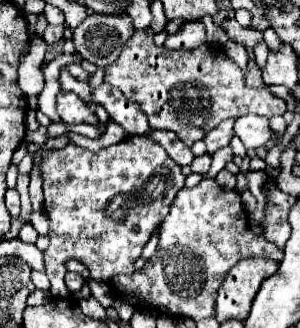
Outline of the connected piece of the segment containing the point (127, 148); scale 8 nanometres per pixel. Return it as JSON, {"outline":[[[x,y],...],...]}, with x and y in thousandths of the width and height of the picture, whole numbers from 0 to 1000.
{"outline":[[[430,415],[363,451],[330,463],[283,457],[230,433],[203,457],[170,457],[150,476],[123,476],[143,537],[143,634],[163,659],[163,750],[143,768],[150,835],[170,854],[163,890],[180,909],[227,909],[217,848],[217,799],[250,787],[283,805],[303,829],[303,848],[323,860],[363,860],[383,835],[437,835],[450,793],[470,780],[477,750],[497,738],[510,707],[530,695],[537,671],[563,652],[583,591],[617,567],[617,537],[603,512],[557,476],[557,463],[490,415]]]}

